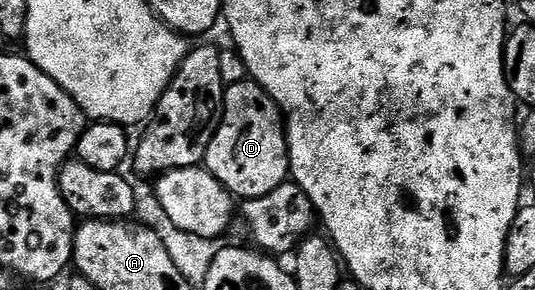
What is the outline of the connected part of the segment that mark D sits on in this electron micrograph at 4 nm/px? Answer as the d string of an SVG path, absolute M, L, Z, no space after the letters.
M248 78L226 85L223 117L213 134L213 142L209 142L205 167L240 201L261 198L288 179L291 159L287 153L284 113L280 112L275 99L254 80Z

